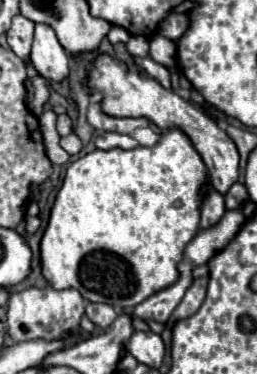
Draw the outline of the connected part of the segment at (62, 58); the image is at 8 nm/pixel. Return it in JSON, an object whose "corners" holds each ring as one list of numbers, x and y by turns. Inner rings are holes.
{"corners":[[35,25,35,39,31,49,31,61,35,69,45,77,53,81,63,81,69,73,69,57,61,43,57,41,57,35,49,25]]}

